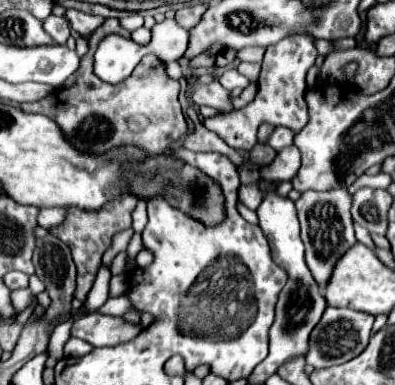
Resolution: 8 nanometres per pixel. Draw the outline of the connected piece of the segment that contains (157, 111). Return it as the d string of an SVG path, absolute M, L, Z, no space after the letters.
M106 19L104 25L96 29L88 39L90 51L80 61L78 83L74 87L62 89L62 99L58 91L54 91L52 95L36 103L22 103L20 109L28 113L40 113L56 121L58 127L64 131L64 137L68 137L68 141L72 141L72 145L76 145L76 149L80 151L102 155L108 149L132 145L142 149L146 157L156 157L170 149L174 141L186 135L186 119L178 103L180 83L166 75L164 63L156 55L146 55L134 69L134 73L122 83L102 83L102 79L98 79L92 71L94 51L98 43L110 33L130 35L130 31L126 31L118 19Z

